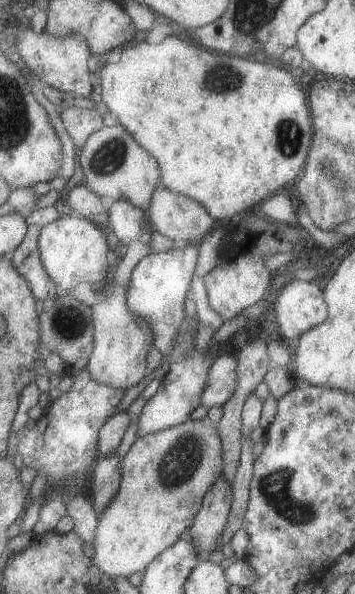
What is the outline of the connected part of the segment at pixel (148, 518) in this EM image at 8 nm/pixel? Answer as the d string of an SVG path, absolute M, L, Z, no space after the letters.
M190 418L186 423L141 437L124 458L122 489L113 504L100 518L98 539L90 554L95 564L113 578L130 577L147 570L161 554L174 547L196 522L204 500L222 478L226 466L224 440L220 428L207 426L205 418Z

